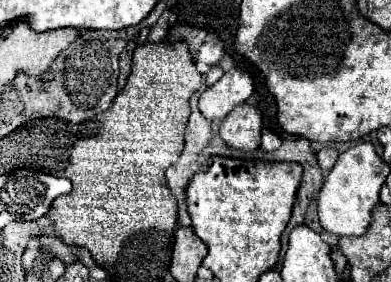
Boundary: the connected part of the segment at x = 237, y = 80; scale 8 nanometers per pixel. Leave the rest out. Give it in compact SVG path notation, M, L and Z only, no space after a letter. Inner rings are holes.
M243 69L227 71L199 97L199 111L209 121L221 121L233 107L245 103L253 93L253 79Z

